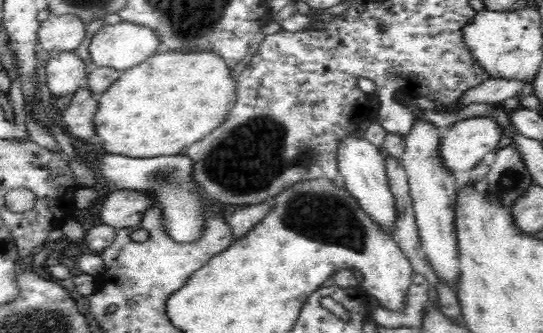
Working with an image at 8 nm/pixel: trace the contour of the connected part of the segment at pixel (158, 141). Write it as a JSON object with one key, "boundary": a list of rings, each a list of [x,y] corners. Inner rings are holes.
{"boundary":[[[161,48],[142,63],[123,70],[120,77],[99,95],[93,117],[96,139],[101,141],[108,153],[128,157],[148,158],[183,153],[186,145],[200,141],[216,129],[236,103],[236,84],[230,73],[228,64],[215,53]]]}

